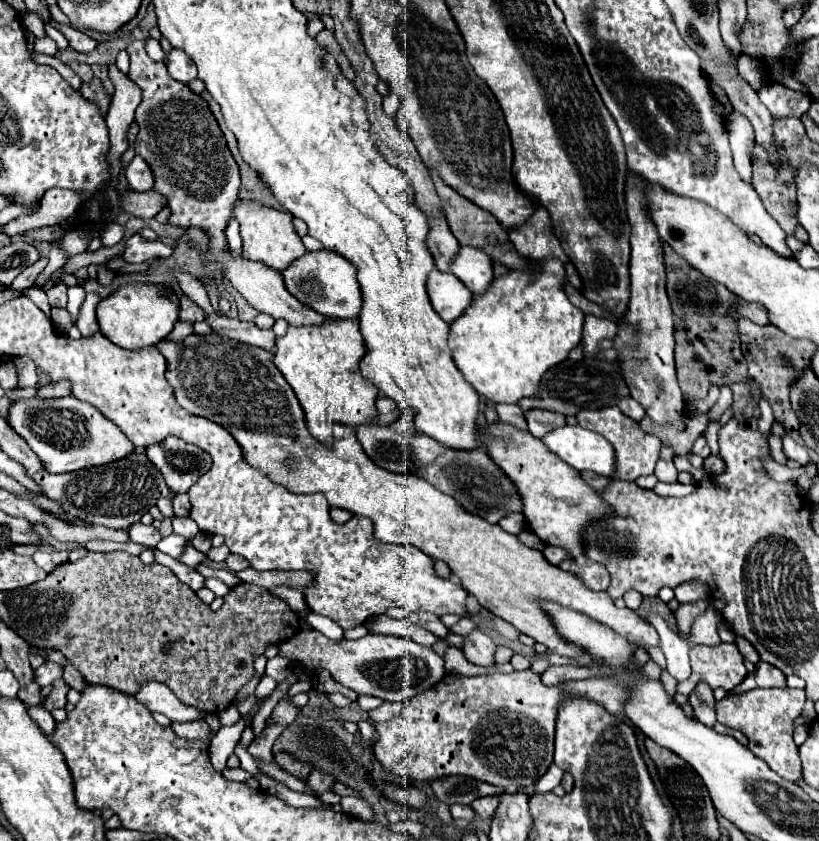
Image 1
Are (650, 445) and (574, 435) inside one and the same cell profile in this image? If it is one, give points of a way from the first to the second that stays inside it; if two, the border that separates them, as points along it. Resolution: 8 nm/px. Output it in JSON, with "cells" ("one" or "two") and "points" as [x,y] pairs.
{"cells":"two","points":[[578,425],[600,433],[612,444],[615,452],[613,479]]}

